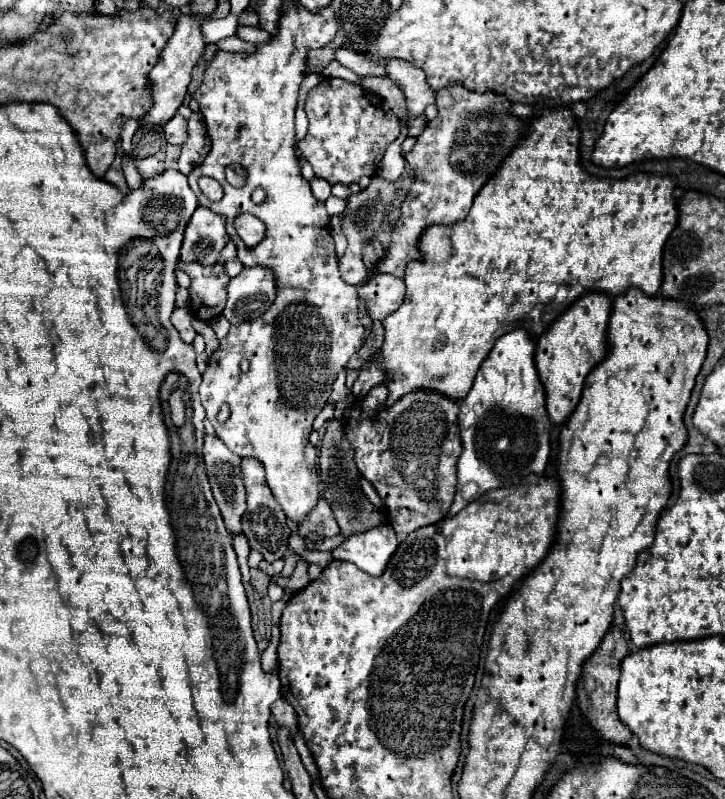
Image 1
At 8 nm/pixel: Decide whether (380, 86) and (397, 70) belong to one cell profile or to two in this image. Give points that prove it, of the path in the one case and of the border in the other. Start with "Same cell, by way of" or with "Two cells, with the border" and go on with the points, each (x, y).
Two cells, with the border (387, 76), (401, 89), (405, 96), (407, 117)

